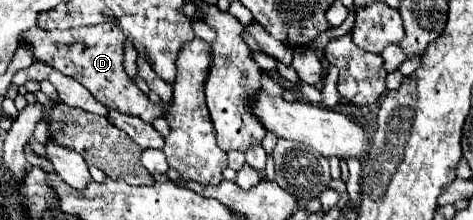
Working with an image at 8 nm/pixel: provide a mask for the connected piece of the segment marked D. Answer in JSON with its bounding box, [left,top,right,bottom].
[23,24,163,124]

